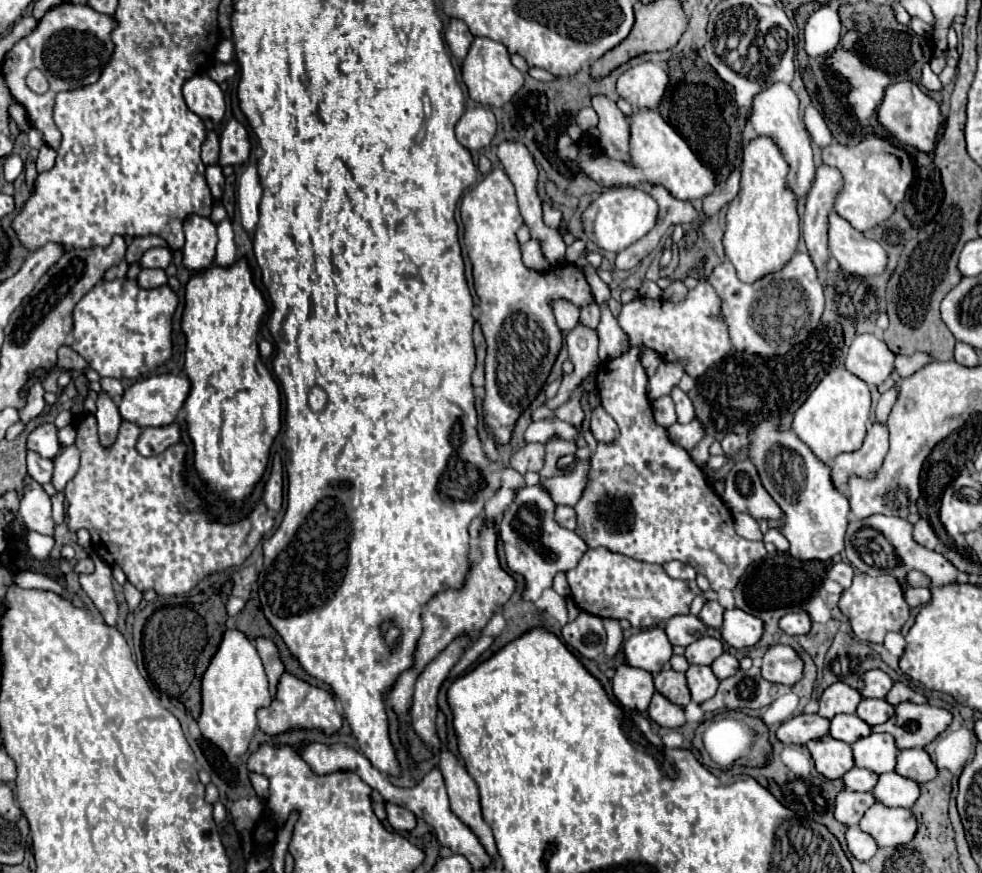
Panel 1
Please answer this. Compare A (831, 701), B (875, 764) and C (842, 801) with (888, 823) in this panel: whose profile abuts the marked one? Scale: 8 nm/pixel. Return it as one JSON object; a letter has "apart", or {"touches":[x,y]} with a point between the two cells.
{"A":"apart","B":"apart","C":{"touches":[865,812]}}

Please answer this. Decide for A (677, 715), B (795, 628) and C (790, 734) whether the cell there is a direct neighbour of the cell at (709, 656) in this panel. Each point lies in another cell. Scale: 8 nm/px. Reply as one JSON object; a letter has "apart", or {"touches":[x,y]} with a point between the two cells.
{"A":"apart","B":"apart","C":"apart"}

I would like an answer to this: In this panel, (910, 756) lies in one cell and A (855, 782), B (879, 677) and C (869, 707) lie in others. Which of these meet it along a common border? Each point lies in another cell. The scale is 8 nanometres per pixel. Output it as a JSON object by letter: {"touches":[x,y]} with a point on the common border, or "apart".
{"A":"apart","B":"apart","C":"apart"}

